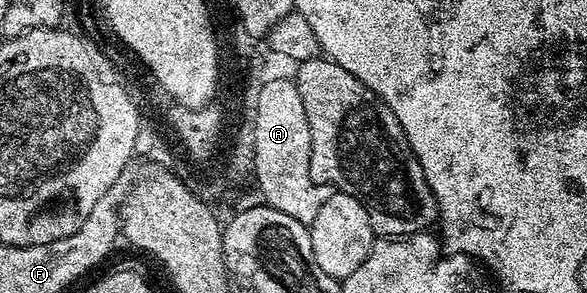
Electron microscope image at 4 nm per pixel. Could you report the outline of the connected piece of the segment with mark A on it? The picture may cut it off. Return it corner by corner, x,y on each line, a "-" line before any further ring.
292,78
289,79
269,79
260,84
256,88
257,104
254,113
254,149
255,149
255,165
253,173
255,176
255,186
261,190
266,204
275,209
279,209
279,213
287,213
287,217
295,217
295,221
310,225
315,220
315,215
319,212
319,207
327,201
331,188
327,183
316,183
311,181
311,173
309,172
309,162
311,161
311,129
307,125
307,113
303,113
303,100
299,98
299,89
296,82

